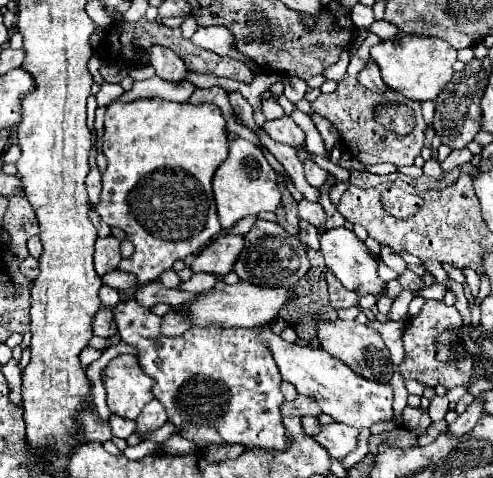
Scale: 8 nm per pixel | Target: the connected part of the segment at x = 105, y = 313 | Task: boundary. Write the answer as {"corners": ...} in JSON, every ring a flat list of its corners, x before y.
{"corners":[[105,307,105,309,99,311,99,315,95,315,93,331,95,331,95,335,99,335,99,337,113,337,113,335,117,335,117,329,115,329,115,321,113,321,111,309]]}

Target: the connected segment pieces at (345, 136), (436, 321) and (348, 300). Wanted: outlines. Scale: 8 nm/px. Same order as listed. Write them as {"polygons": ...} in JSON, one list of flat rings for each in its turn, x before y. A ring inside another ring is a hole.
{"polygons":[[[345,75,339,83,337,83,337,89,333,93,327,93,327,95,319,95,313,103,311,103,311,109,313,113,329,119,337,131,341,133,341,141,343,145,353,153,353,157,357,157,361,163,367,163,367,165,375,165,375,163,395,163,395,165,413,165,415,157,421,153,423,149,423,141,425,141,425,121,423,121,423,115,421,115,421,103,419,101,411,101,403,95,399,95,399,91,391,91,387,89,385,93,373,93,369,91,367,87,363,87,361,83,357,83,355,77,349,77],[389,101,397,101,397,103,403,103,407,107,411,107,415,111,415,119,417,119,417,125,415,125,415,131,411,131,411,135,405,135,405,137,397,137,397,135,391,135,389,131,383,129,383,125,379,123,373,123,373,105,375,103,389,103]],[[427,301,421,313,405,323,403,331,403,347,405,359,399,365,399,373,403,379,415,379,425,387,447,387,453,389,457,385,467,385,471,379,471,359,459,359,459,363,439,363,435,359,435,335,439,331,447,331,447,327,459,327,463,323,461,313,455,307,447,307,443,301]],[[331,277,329,279,329,301,333,309,347,309,347,307,353,307,359,301,359,297,351,295,351,291,341,287,341,283,337,283,335,277]]]}

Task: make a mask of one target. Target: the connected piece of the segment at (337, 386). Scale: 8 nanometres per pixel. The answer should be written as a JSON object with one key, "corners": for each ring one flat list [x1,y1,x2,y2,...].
{"corners":[[263,325,263,341,271,345,283,381,293,383,299,395,317,401,321,411,333,417,337,423,363,429,379,421,389,421,393,417,391,385,381,385,363,379,361,375,353,373,345,363,331,357,325,349,311,349,311,347,299,347,295,343,287,343,279,335,275,335,269,325]]}

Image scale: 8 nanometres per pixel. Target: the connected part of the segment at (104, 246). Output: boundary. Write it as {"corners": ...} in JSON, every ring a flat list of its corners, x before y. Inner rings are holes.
{"corners":[[105,237,97,239,95,243,95,271,99,277,103,277,109,271,115,271,121,261,119,253,119,239,115,237]]}

